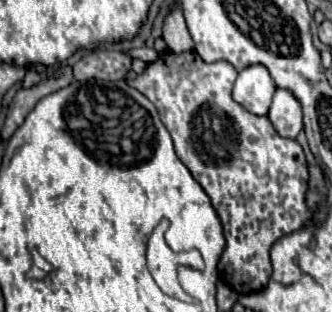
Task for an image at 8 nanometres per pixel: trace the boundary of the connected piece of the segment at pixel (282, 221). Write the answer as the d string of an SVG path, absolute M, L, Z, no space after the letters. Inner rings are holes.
M165 52L157 60L149 62L143 74L129 78L127 82L137 88L143 96L147 96L157 108L161 122L169 130L175 152L179 160L191 170L193 178L201 184L201 188L211 198L213 208L217 210L227 246L219 260L219 276L221 280L235 290L237 294L259 292L267 286L271 276L271 260L269 250L277 238L299 230L305 220L311 218L309 208L305 206L307 192L307 162L303 148L297 140L281 138L267 116L257 116L239 106L233 96L233 84L237 78L235 66L229 62L203 62L199 54L191 52Z

